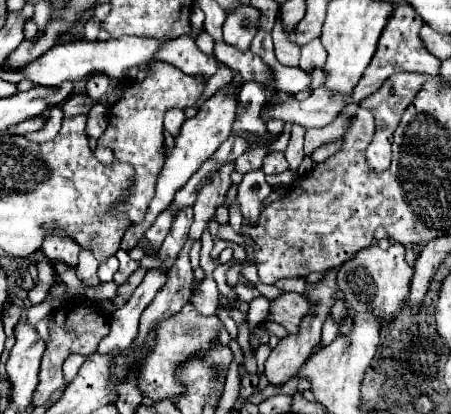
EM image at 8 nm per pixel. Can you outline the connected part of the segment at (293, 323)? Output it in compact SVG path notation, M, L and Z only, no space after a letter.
M283 293L271 301L271 317L275 323L285 325L289 333L299 333L301 319L309 313L309 301L299 293Z

